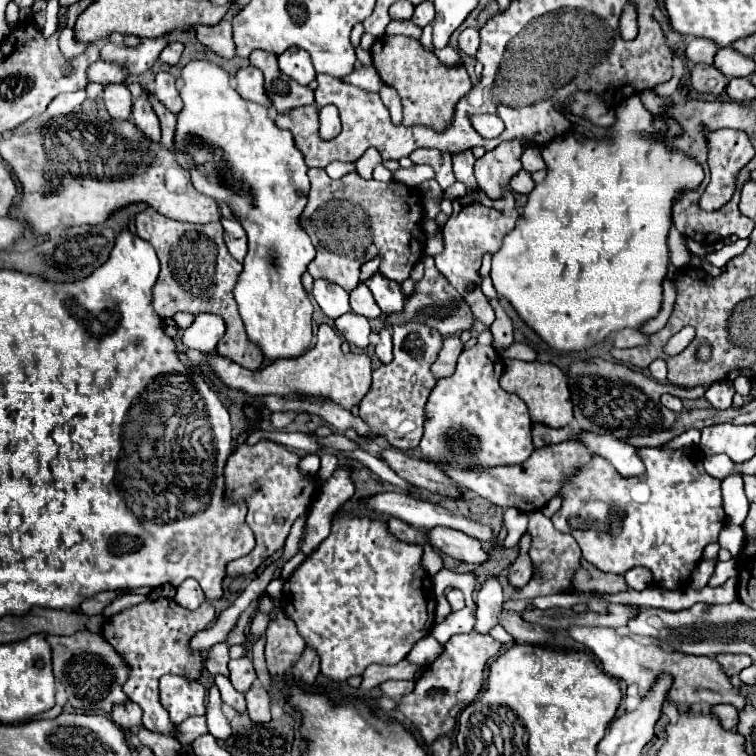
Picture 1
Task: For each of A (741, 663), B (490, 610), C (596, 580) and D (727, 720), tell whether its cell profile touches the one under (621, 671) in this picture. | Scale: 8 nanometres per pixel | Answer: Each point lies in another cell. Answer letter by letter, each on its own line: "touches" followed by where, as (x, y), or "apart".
A: touches (722, 669)
B: apart
C: apart
D: touches (726, 703)

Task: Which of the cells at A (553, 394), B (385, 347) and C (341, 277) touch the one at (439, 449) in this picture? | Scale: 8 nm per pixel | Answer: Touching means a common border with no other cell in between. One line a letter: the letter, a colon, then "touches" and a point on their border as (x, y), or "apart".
A: touches (513, 393)
B: apart
C: apart

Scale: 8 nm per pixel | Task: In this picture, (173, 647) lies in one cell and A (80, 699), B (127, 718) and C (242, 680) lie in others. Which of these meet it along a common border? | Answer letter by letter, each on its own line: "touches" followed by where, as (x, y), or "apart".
A: touches (122, 659)
B: touches (140, 709)
C: apart

